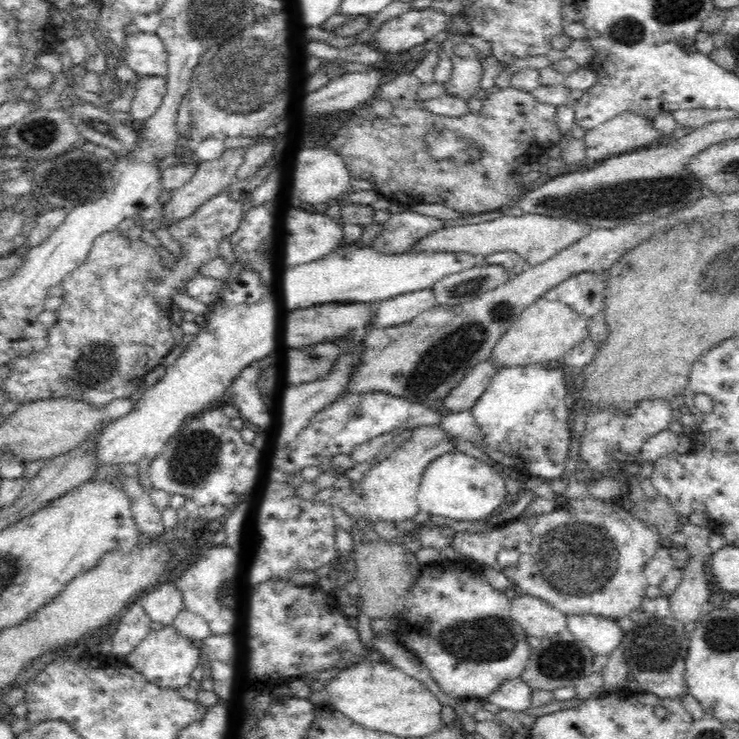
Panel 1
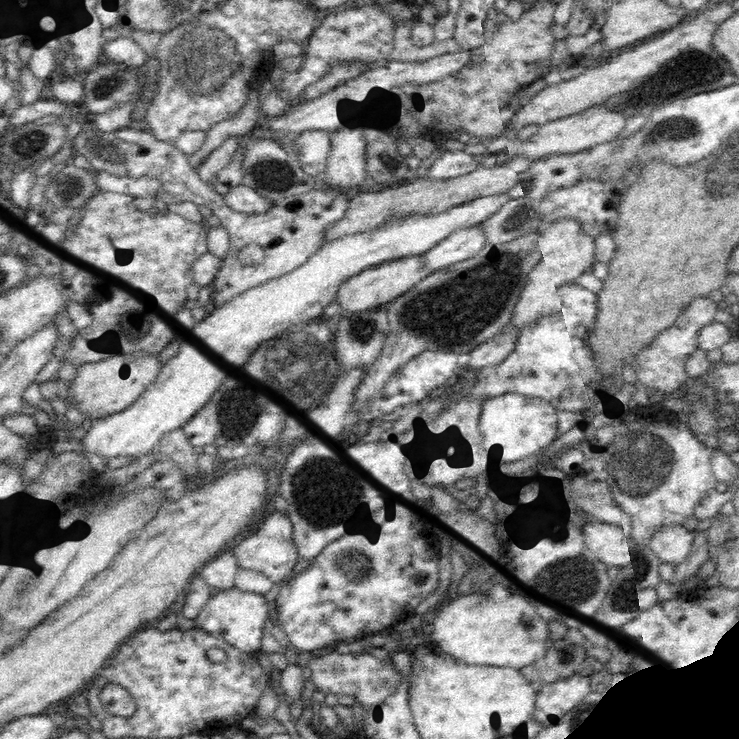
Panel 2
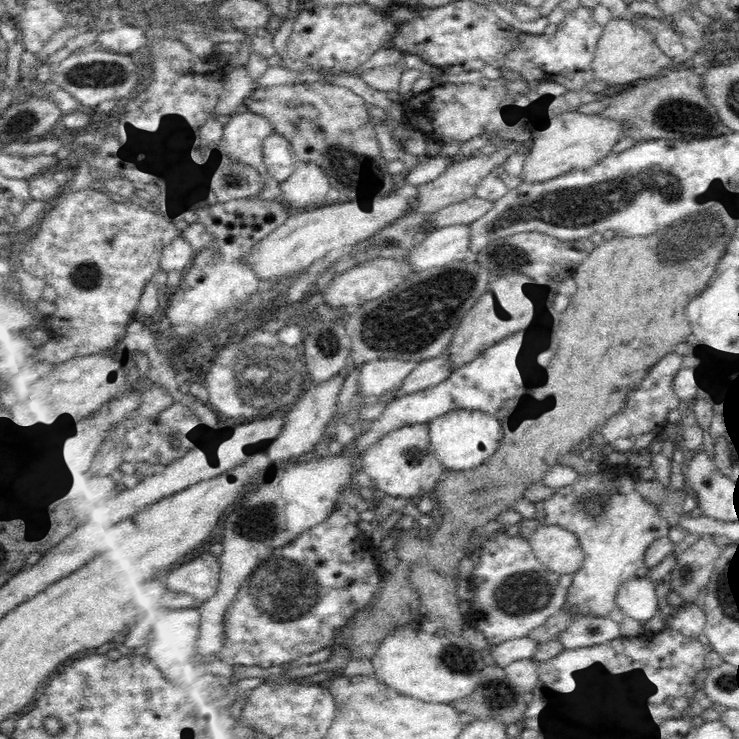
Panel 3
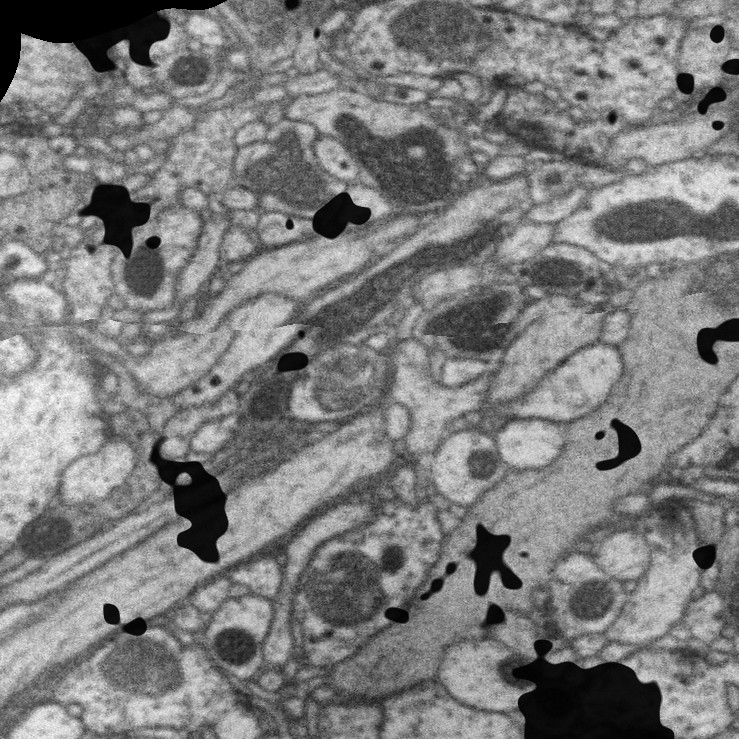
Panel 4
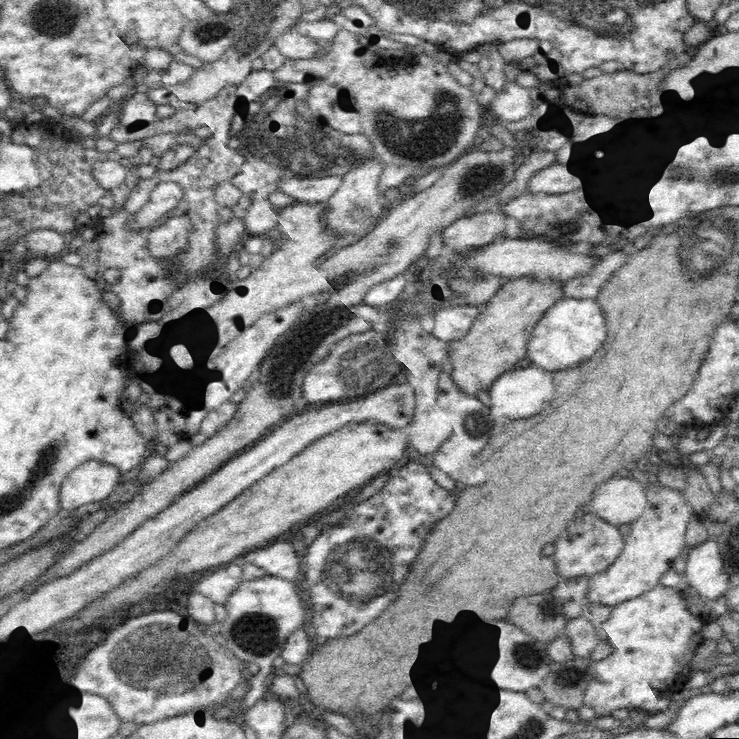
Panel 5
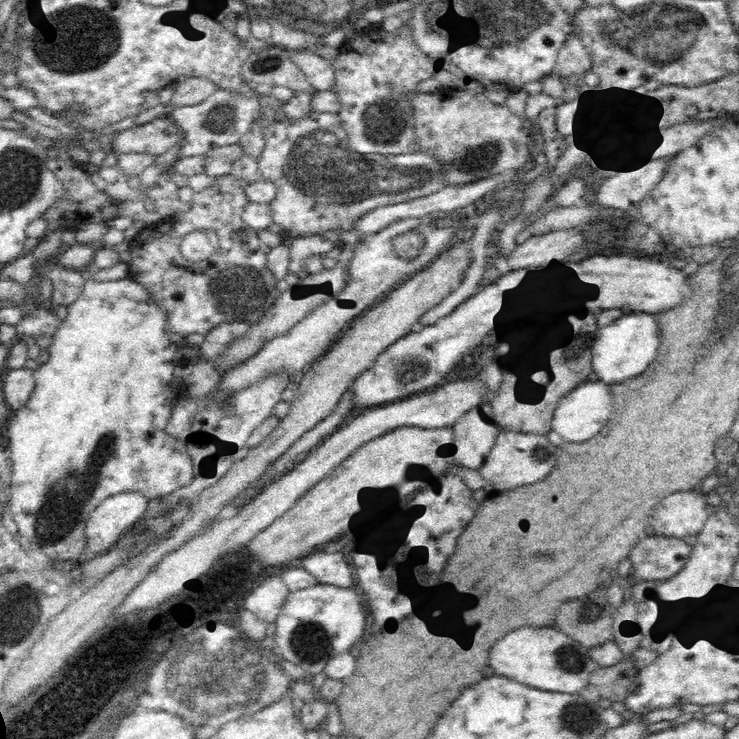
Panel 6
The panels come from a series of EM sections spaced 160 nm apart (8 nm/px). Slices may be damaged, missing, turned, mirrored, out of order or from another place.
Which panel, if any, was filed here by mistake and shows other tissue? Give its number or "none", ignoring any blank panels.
none

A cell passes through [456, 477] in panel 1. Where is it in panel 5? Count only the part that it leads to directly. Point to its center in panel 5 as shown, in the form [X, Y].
[521, 394]

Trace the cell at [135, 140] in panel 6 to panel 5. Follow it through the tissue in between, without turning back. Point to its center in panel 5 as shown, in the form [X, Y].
[138, 110]

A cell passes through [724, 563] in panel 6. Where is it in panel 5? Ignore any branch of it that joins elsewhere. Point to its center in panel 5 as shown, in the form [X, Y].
[657, 539]

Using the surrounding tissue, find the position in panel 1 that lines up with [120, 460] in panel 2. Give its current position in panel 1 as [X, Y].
[75, 484]

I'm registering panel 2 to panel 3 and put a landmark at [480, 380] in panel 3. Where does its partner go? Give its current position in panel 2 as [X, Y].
[523, 365]

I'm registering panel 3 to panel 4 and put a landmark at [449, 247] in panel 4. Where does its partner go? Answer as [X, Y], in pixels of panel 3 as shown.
[395, 238]

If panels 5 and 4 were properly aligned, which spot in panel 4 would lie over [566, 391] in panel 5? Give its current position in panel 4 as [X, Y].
[576, 437]

